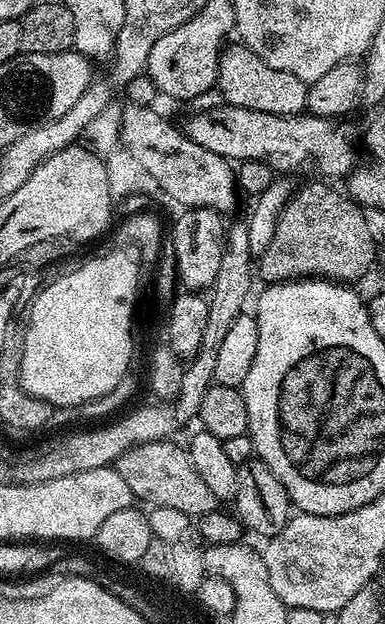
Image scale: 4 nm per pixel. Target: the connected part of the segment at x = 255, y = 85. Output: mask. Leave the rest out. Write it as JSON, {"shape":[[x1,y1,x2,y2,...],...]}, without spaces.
{"shape":[[241,42,223,47,222,61,218,66,216,91,223,101,232,106,244,106,244,110,262,110,264,114,296,116,306,112,307,81,296,74,284,74,264,62]]}

